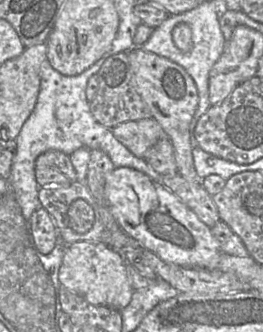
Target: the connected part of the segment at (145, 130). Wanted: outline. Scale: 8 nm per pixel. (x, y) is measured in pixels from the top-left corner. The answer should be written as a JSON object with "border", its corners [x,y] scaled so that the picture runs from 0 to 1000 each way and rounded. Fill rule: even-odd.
{"border":[[[578,355],[464,370],[426,386],[426,401],[525,476],[544,476],[582,437],[631,413],[608,373]]]}

